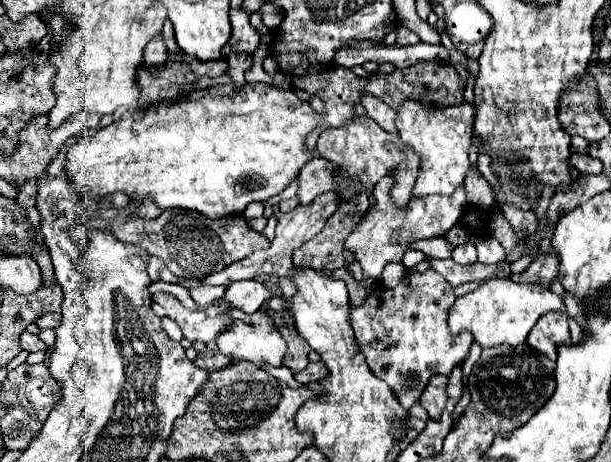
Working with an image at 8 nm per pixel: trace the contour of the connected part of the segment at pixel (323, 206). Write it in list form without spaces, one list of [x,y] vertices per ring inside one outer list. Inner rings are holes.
[[[329,190],[329,192],[323,192],[323,196],[317,196],[311,204],[307,206],[297,206],[295,210],[283,214],[283,212],[275,212],[273,216],[277,218],[277,230],[275,230],[275,240],[271,242],[271,246],[267,250],[259,250],[259,252],[253,252],[251,256],[227,266],[223,272],[217,272],[217,274],[211,274],[203,280],[203,284],[231,284],[235,280],[251,280],[251,278],[259,278],[263,274],[277,274],[279,278],[291,278],[291,272],[297,272],[297,268],[293,266],[293,250],[301,244],[305,244],[307,240],[311,240],[315,234],[319,234],[325,226],[325,222],[335,214],[335,210],[339,208],[339,192]]]

